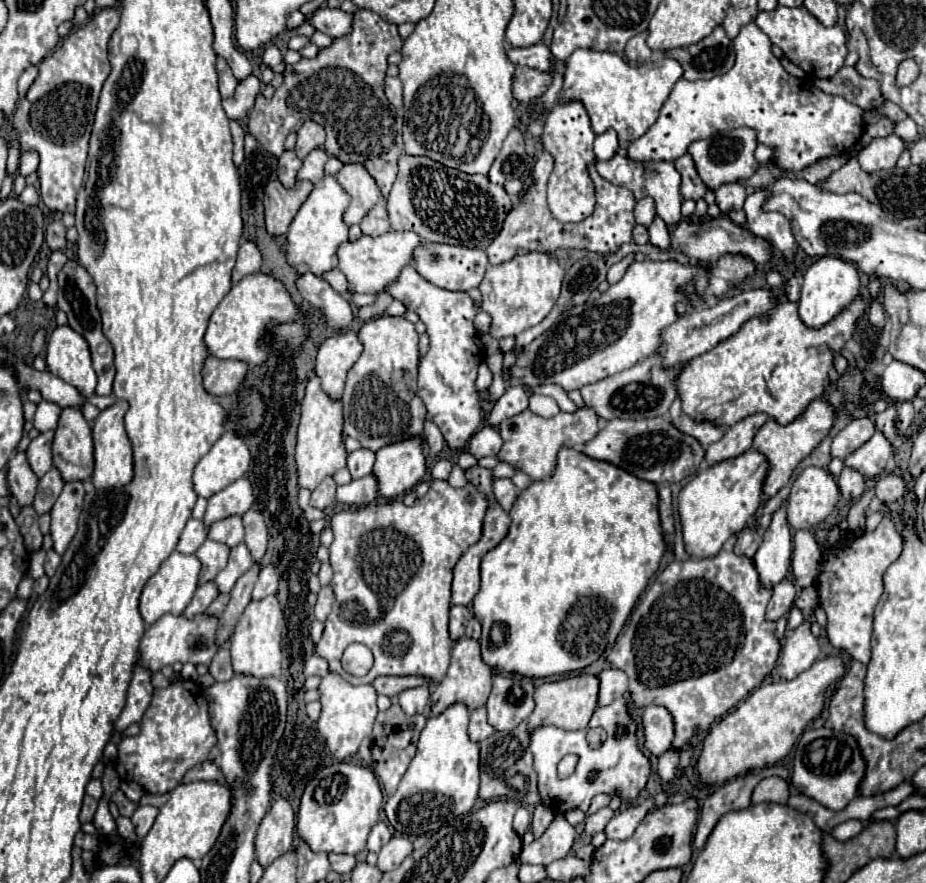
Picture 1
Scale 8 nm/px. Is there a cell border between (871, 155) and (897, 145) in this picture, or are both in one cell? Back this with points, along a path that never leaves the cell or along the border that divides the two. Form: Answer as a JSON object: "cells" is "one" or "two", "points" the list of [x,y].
{"cells":"one","points":[[884,149]]}

